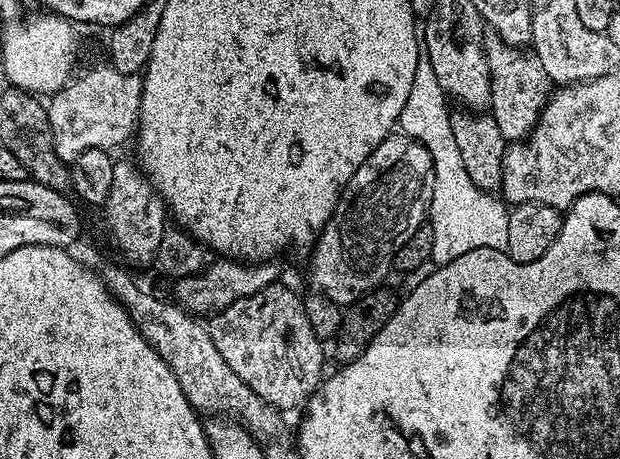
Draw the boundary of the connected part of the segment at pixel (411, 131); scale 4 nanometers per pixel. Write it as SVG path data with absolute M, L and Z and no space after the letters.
M421 40L419 41L419 60L415 64L415 80L411 80L411 92L407 95L407 104L403 104L403 112L399 119L399 130L400 133L406 134L408 138L413 138L419 144L423 144L423 148L427 148L427 152L431 156L431 160L433 161L433 199L429 201L427 225L420 226L420 228L401 245L399 252L393 258L393 266L396 267L396 269L401 269L402 272L408 272L415 268L419 268L419 264L430 261L430 259L432 259L437 266L445 266L451 260L463 256L463 252L471 252L475 248L491 248L492 250L503 251L507 248L507 220L509 219L509 210L504 201L496 200L497 202L493 202L494 195L489 192L482 192L481 189L473 183L471 176L467 176L467 168L463 168L463 156L459 156L459 147L455 145L455 132L451 128L453 114L451 113L451 109L449 110L449 105L451 105L450 99L443 92L443 88L439 88L439 80L436 78L434 70L431 69L431 56L427 56L427 44L424 40Z

